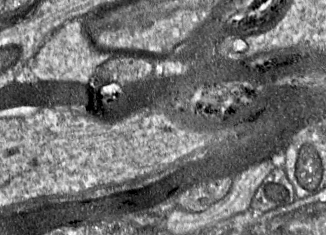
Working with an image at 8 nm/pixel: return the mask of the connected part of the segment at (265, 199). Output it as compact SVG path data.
M282 167L275 168L257 189L250 209L265 213L295 201L294 188Z

